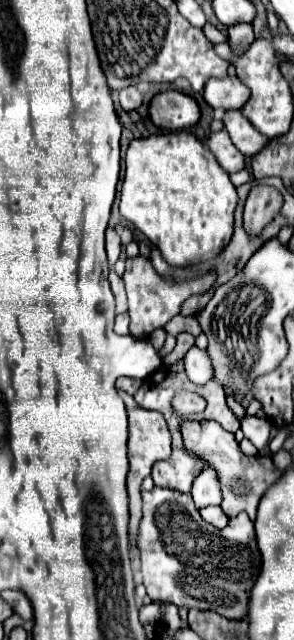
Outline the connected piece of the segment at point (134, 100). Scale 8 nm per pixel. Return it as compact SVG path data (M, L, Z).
M128 86L120 92L120 104L124 110L136 110L142 104L142 94L136 90L136 86Z

